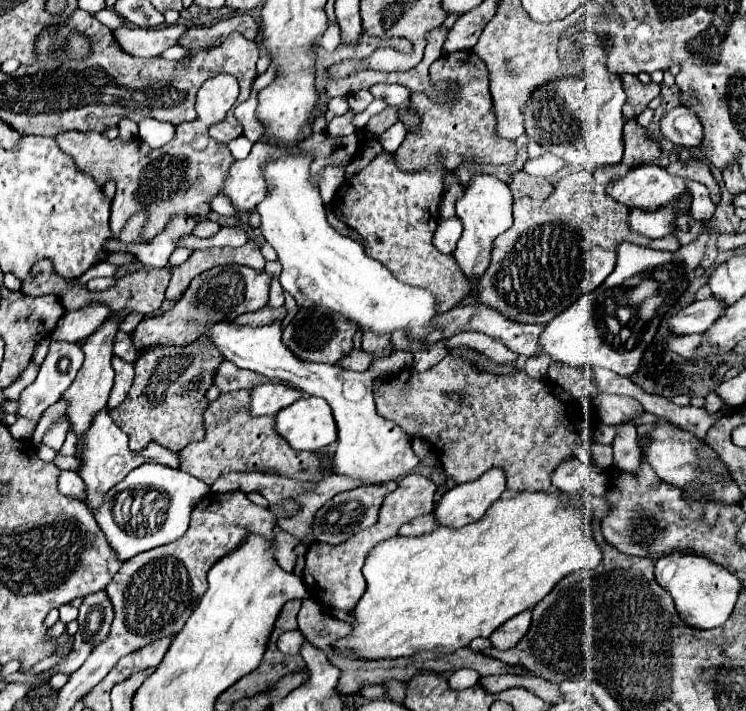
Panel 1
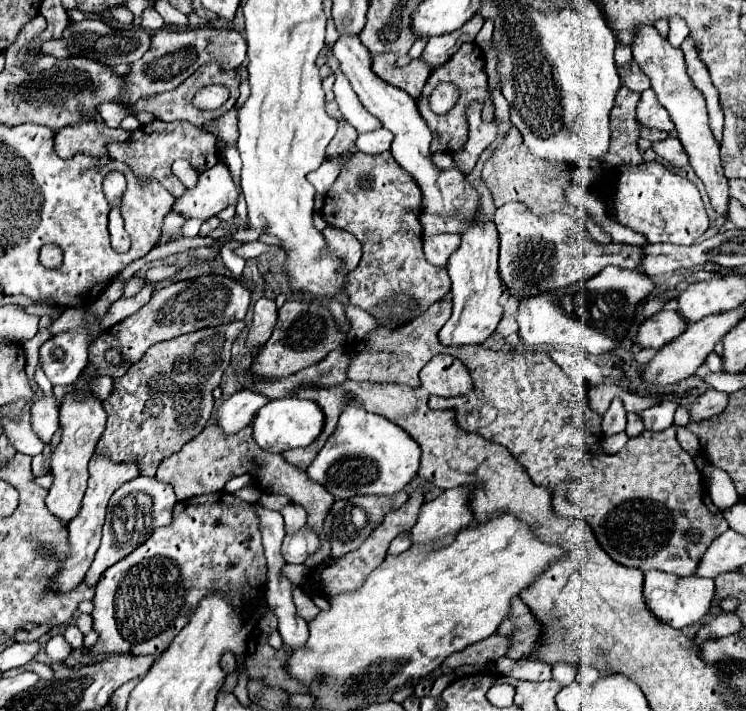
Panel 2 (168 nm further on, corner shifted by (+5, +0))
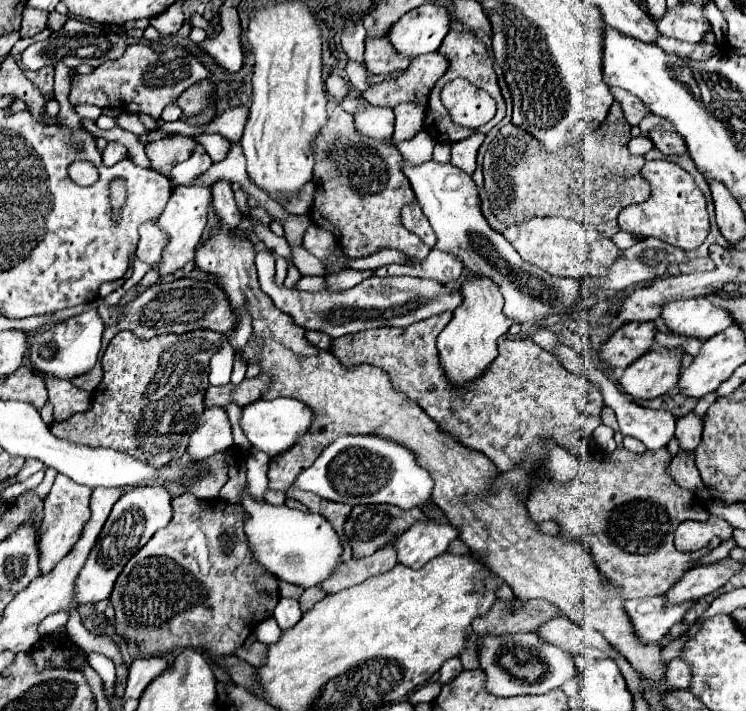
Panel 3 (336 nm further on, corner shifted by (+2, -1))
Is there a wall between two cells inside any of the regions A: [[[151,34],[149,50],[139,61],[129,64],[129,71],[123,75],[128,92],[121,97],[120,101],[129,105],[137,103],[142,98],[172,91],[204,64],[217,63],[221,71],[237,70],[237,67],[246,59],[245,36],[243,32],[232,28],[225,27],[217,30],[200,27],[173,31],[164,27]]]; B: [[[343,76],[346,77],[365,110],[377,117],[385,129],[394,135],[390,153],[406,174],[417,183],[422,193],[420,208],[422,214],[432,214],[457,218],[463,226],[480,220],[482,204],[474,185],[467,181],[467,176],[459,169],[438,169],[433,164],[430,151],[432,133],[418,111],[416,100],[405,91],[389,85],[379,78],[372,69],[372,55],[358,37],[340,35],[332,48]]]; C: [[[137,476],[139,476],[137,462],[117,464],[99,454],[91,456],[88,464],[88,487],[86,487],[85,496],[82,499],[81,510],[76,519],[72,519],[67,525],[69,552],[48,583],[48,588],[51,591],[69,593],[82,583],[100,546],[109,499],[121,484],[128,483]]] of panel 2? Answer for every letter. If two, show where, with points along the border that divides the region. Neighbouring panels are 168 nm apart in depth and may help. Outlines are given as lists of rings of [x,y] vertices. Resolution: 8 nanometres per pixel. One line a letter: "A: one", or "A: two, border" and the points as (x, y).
A: one
B: one
C: one

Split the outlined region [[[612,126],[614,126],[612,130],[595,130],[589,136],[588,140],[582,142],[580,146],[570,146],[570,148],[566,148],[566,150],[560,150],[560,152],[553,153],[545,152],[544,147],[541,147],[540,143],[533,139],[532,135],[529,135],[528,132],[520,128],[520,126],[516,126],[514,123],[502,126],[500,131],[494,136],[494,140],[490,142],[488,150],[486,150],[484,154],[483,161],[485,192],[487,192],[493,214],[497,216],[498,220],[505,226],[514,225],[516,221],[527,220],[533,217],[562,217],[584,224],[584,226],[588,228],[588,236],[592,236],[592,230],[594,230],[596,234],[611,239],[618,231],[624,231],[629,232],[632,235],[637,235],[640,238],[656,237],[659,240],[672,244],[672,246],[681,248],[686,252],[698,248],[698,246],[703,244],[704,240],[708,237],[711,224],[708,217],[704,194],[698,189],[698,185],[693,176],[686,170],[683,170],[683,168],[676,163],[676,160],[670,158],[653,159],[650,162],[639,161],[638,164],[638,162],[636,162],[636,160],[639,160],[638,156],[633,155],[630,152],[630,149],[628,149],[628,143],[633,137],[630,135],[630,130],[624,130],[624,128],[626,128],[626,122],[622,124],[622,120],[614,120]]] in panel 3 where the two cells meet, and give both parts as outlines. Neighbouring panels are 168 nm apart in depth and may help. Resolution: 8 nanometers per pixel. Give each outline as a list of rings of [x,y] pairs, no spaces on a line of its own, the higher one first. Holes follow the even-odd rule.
[[[614,120],[612,130],[595,130],[580,146],[570,146],[560,152],[547,153],[532,135],[509,123],[494,136],[488,150],[484,154],[483,174],[485,192],[491,205],[491,211],[505,226],[514,225],[516,221],[527,220],[533,217],[562,217],[575,220],[588,228],[588,236],[592,230],[604,238],[611,239],[620,231],[618,215],[624,208],[644,202],[650,197],[650,187],[642,178],[642,162],[638,156],[628,149],[628,143],[633,138],[626,122]]]
[[[670,158],[644,161],[642,165],[641,175],[650,187],[650,197],[620,212],[617,218],[620,231],[640,238],[656,237],[686,252],[698,248],[708,237],[711,224],[704,194],[693,176]]]

